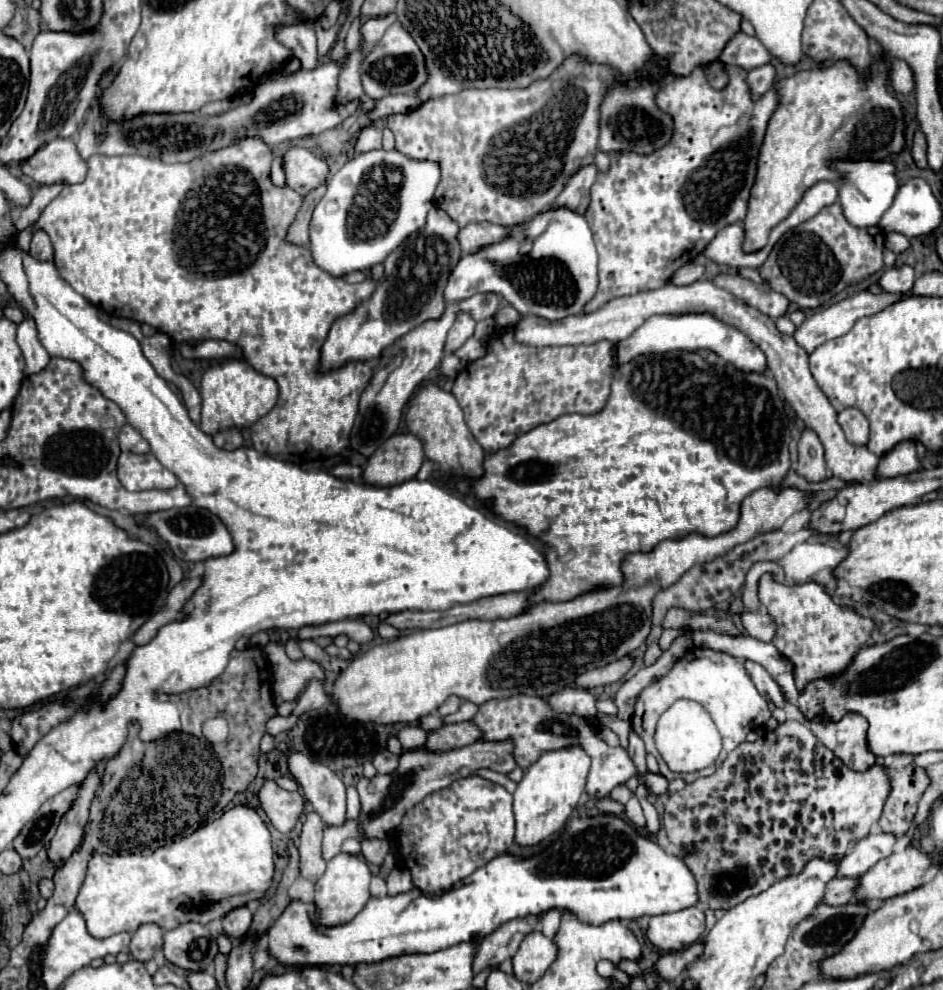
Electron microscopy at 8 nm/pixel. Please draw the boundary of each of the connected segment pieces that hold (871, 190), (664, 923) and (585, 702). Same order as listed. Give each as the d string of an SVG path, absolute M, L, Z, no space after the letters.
M864 160L864 162L836 162L834 168L840 170L848 182L840 186L840 204L842 204L846 220L858 228L876 226L880 222L880 216L892 204L896 188L898 188L896 166L892 162Z
M690 906L672 914L652 916L646 938L662 952L674 952L692 946L704 932L704 912Z
M564 688L562 692L552 694L550 706L554 710L566 712L566 714L578 714L584 718L594 718L598 714L596 694L592 694L584 688Z

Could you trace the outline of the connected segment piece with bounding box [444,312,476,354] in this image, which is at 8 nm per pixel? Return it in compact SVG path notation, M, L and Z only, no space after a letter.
M458 312L456 322L454 322L454 326L448 332L448 340L446 340L444 352L450 354L456 348L460 348L474 334L474 326L476 326L476 320L468 312Z

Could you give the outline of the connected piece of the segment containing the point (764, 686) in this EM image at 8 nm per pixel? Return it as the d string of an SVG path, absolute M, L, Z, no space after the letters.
M744 660L744 668L746 668L748 676L752 678L754 686L758 688L758 692L760 692L764 698L772 700L776 706L784 706L784 704L786 704L786 700L784 700L784 696L782 696L782 690L780 690L778 684L772 680L772 676L766 672L766 668L762 668L760 664L754 664L752 660Z

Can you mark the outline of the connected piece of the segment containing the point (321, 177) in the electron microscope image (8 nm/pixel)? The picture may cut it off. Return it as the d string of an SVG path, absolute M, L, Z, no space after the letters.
M290 148L282 158L286 170L286 184L298 194L306 196L310 190L318 188L318 184L328 182L328 162L318 158L308 148Z

